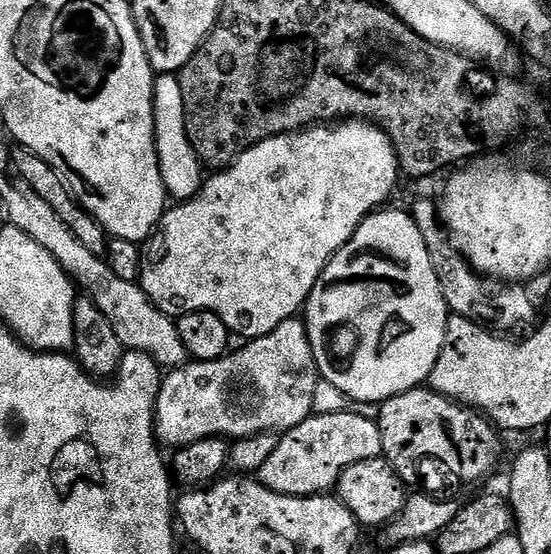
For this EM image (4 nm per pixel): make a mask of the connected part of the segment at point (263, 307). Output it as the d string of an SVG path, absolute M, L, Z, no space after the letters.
M343 120L330 123L328 126L314 126L300 132L288 132L275 138L267 138L255 146L251 146L240 156L236 164L230 164L228 168L218 171L204 181L201 191L196 196L184 202L172 205L162 216L152 236L144 241L141 248L141 289L151 298L151 302L160 312L166 312L168 316L178 317L185 312L214 312L229 327L234 337L245 336L246 341L258 340L260 336L271 334L283 322L294 319L304 309L305 300L311 294L315 282L319 282L319 274L331 262L331 258L342 246L359 230L362 224L372 212L378 211L381 204L393 192L399 177L399 165L397 155L393 149L393 141L386 132L364 120Z

